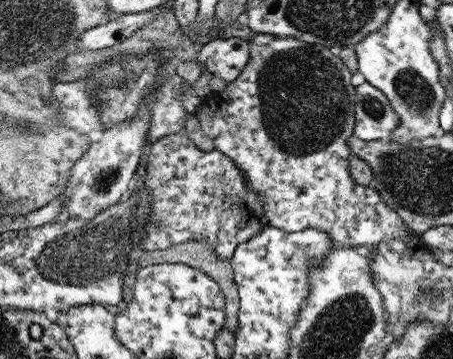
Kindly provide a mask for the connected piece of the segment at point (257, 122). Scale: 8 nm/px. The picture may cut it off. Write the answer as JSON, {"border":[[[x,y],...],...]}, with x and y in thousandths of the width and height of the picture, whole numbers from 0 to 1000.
{"border":[[[563,92],[550,109],[552,159],[543,187],[532,198],[514,228],[501,231],[501,240],[488,253],[466,253],[466,259],[446,276],[446,292],[439,312],[422,315],[422,326],[437,334],[439,351],[448,359],[455,376],[470,387],[475,412],[503,435],[523,471],[536,476],[541,499],[545,499],[545,521],[581,549],[585,560],[585,607],[594,613],[594,627],[603,635],[625,641],[627,646],[660,646],[673,635],[695,635],[717,646],[731,663],[737,694],[786,688],[797,682],[823,682],[854,677],[859,669],[874,666],[876,671],[903,674],[907,660],[925,657],[907,635],[898,635],[885,618],[879,591],[859,579],[841,557],[841,546],[828,526],[812,518],[788,515],[775,487],[770,487],[770,426],[773,412],[764,398],[770,379],[781,373],[781,340],[786,337],[781,320],[781,301],[786,298],[786,242],[775,237],[775,198],[755,175],[746,142],[728,131],[717,131],[709,123],[682,123],[642,100],[611,103],[596,95]]]}

